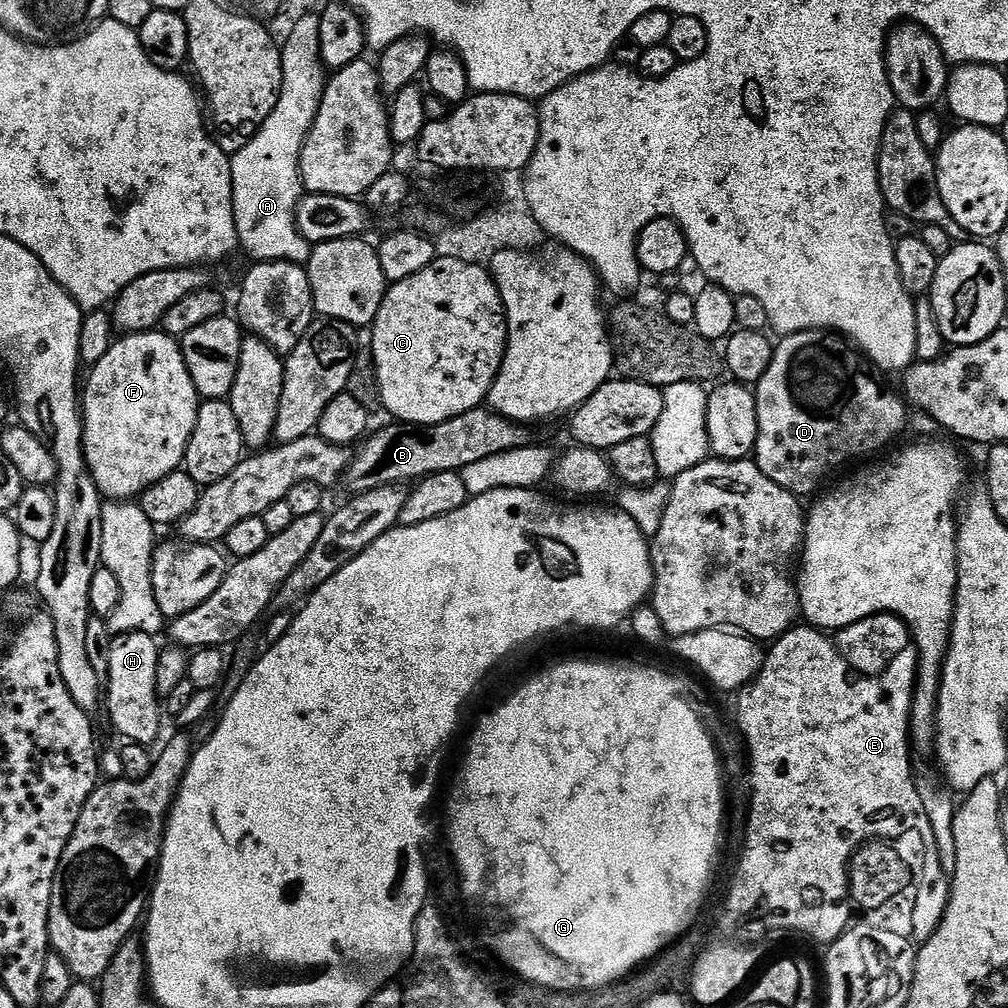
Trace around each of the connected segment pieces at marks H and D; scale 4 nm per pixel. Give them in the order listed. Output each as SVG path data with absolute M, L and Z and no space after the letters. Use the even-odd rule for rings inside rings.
M130 632L112 636L106 677L108 716L113 726L136 744L148 744L160 732L162 700L156 694L160 650L157 637L150 634Z
M811 328L805 332L787 333L781 340L784 341L775 345L766 374L762 374L760 383L754 388L758 416L754 463L770 482L793 492L798 498L805 498L839 464L882 451L903 430L909 409L899 395L896 397L887 392L868 373L865 357L845 337L831 330Z

